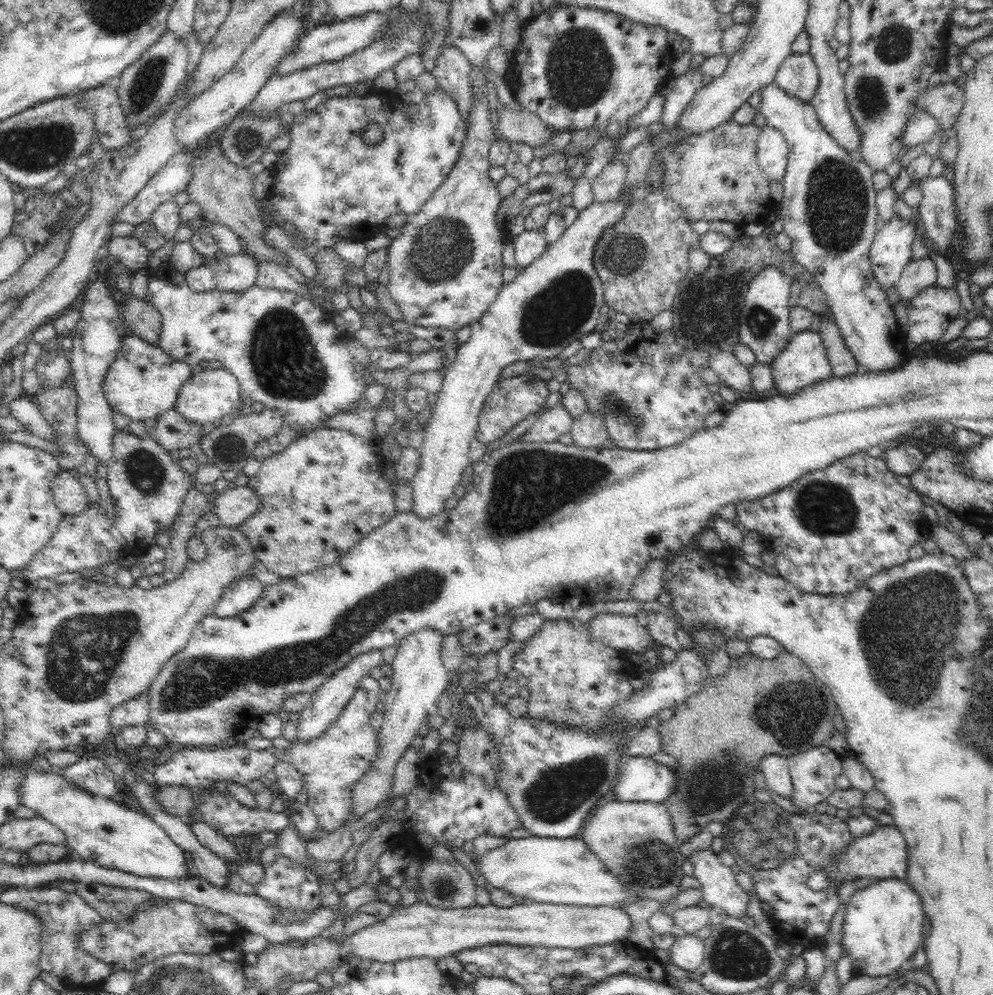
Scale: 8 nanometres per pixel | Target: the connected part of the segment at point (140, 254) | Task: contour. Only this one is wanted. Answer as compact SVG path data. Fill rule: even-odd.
M110 233L107 242L108 255L118 258L119 263L126 266L132 273L148 268L148 258L152 250L148 250L137 238L113 236Z

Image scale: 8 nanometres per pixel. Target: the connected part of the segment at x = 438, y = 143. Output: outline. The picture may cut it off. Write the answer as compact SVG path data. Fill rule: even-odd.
M438 87L435 91L426 93L421 103L418 104L402 104L401 100L396 100L396 106L392 106L388 105L388 102L381 102L379 103L380 106L378 107L377 112L370 112L370 114L368 114L368 108L366 108L366 106L360 106L360 102L362 101L363 98L356 94L328 97L326 102L319 104L314 110L308 112L305 111L303 114L295 116L294 122L292 122L290 128L290 135L292 138L289 147L277 155L277 161L272 166L273 182L266 195L269 215L262 215L263 221L266 226L276 225L280 226L282 229L284 228L284 224L294 224L295 229L301 234L301 238L303 238L304 246L302 251L312 260L316 254L318 254L318 250L334 248L334 244L336 244L334 236L342 238L342 236L350 230L350 224L356 224L356 226L362 226L362 224L377 224L383 227L386 218L392 216L392 214L416 214L416 212L418 212L418 210L420 210L420 208L432 198L434 190L436 190L436 188L448 178L450 170L454 168L456 160L460 158L460 148L462 148L462 144L466 137L466 122L460 117L460 113L458 112L453 98L441 88ZM370 122L380 125L382 131L384 131L384 138L373 145L366 143L366 141L362 139L363 127Z

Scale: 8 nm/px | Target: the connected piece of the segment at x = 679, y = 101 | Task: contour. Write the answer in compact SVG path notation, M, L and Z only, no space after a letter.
M696 68L696 70L689 70L683 76L669 81L664 90L665 102L662 117L659 120L666 129L672 130L677 126L683 116L682 112L692 102L696 92L703 87L702 76L704 73L700 71L700 68Z

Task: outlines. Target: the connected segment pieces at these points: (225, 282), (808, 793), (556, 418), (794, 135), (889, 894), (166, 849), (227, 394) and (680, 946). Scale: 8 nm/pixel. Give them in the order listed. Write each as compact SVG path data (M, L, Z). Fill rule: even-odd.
M246 252L225 256L214 267L215 289L242 292L255 285L257 274L258 261Z
M822 745L802 753L792 754L787 759L792 787L794 787L790 800L794 803L794 806L812 813L816 804L826 800L837 789L835 782L836 776L842 774L842 759L832 748Z
M554 405L531 424L531 427L520 438L521 442L552 442L569 432L574 418L569 416L563 406Z
M772 82L760 89L762 96L758 110L766 119L767 126L778 130L787 141L787 167L783 176L783 201L776 204L776 210L763 222L772 224L781 214L783 230L790 237L791 256L804 269L804 274L826 293L828 311L834 314L835 323L859 366L870 373L883 373L897 369L908 357L906 334L900 330L894 311L888 303L885 290L874 278L870 265L870 249L879 229L877 213L877 192L872 185L873 170L858 156L840 147L817 118L817 112L810 102L804 102Z
M885 878L858 889L850 897L843 918L843 952L848 952L857 975L882 977L894 974L922 941L925 914L920 895L905 879Z
M36 761L29 762L20 784L20 804L64 832L66 846L72 856L142 877L168 880L194 877L191 869L186 867L183 850L150 816L128 809L102 795L95 797L82 791L58 770L48 772L40 769Z
M205 365L202 371L193 374L180 387L174 407L185 420L202 425L206 422L217 425L235 414L235 407L241 393L242 390L234 374L226 369L208 369Z
M685 934L676 939L668 953L674 965L685 971L694 972L705 960L705 943L695 935Z

